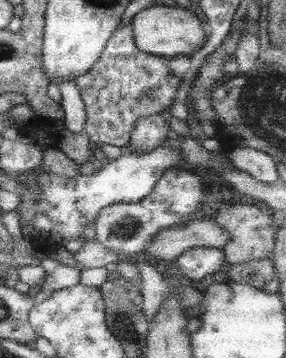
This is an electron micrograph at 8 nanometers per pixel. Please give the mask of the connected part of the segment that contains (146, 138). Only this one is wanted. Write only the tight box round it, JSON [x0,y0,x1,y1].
[127,113,170,155]

